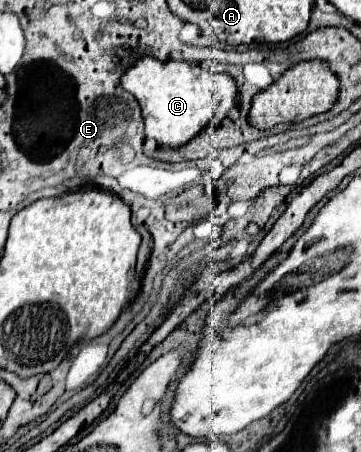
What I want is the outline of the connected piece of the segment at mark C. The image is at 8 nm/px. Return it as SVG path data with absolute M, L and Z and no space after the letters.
M152 56L140 58L120 78L124 90L136 96L142 118L146 124L146 136L154 138L160 146L184 146L204 126L220 124L228 110L234 108L238 86L232 76L224 72L200 72L200 66L174 60L156 60Z

